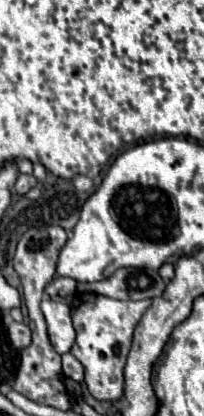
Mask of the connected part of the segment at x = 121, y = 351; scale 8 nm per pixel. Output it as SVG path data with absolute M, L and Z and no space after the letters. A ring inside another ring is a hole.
M78 292L70 304L72 322L76 330L76 342L72 356L84 366L86 386L96 400L120 400L124 394L124 364L132 344L132 332L142 314L150 308L150 300L114 300L94 292Z

